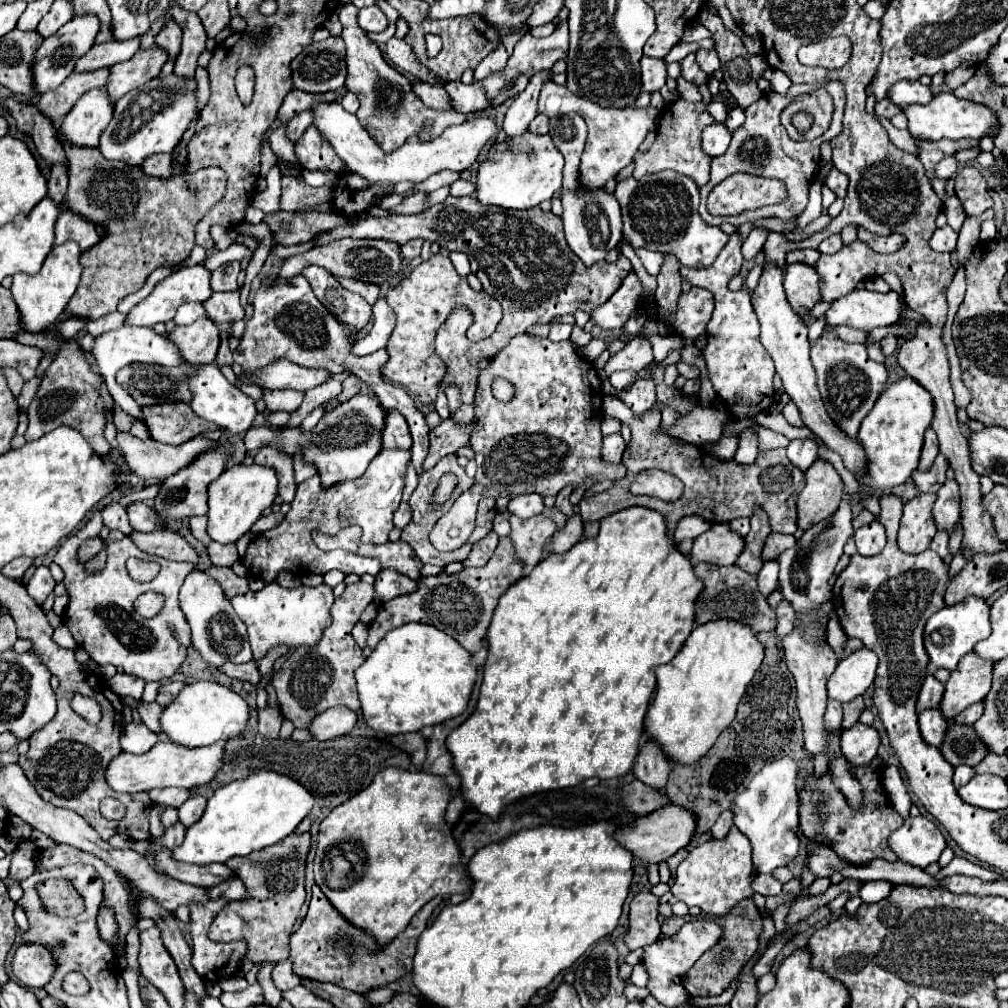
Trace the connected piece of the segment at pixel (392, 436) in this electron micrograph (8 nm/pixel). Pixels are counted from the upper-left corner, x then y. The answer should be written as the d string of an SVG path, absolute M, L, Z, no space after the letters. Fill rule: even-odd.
M399 411L387 413L387 425L383 431L383 449L411 449L411 435L405 417Z

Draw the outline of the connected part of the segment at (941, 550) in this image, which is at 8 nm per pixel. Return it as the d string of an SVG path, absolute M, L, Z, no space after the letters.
M937 531L937 535L933 537L929 549L933 549L933 551L943 559L943 557L949 555L949 545L947 545L947 541L949 541L949 537L945 535L945 531Z

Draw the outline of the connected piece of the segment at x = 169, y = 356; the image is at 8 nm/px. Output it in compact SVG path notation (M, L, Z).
M131 325L113 329L113 331L107 331L99 337L95 337L95 343L93 343L93 349L89 351L89 355L95 359L101 375L105 377L105 383L109 385L109 391L111 391L115 402L131 417L135 417L137 421L143 421L142 409L128 392L116 382L117 371L129 363L157 363L157 365L165 365L165 367L185 363L183 359L177 357L177 347L173 347L173 343L169 343L167 335L157 335L149 327L131 327Z

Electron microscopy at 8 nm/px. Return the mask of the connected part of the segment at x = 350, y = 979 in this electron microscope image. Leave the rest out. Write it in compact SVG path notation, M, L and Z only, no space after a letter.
M312 887L312 896L309 903L309 911L301 923L301 927L291 935L291 953L289 959L293 963L293 971L297 971L299 977L317 979L317 981L331 981L339 987L345 987L355 993L367 993L369 989L383 987L387 983L397 981L401 975L409 973L409 967L413 963L417 937L427 927L429 919L433 917L435 909L439 907L441 897L431 899L409 923L409 927L393 939L385 949L375 951L375 943L369 935L365 935L361 929L353 927L349 921L341 919L331 903L327 903L327 897L317 887Z

